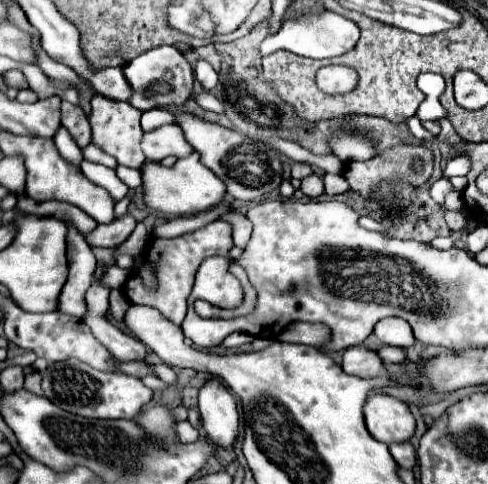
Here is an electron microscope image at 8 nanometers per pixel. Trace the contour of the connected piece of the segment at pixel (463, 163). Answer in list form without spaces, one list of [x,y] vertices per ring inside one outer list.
[[[465,156],[453,158],[447,162],[445,170],[443,170],[443,178],[453,178],[453,176],[467,176],[469,172],[469,160]]]

